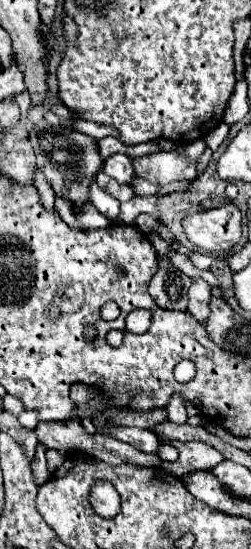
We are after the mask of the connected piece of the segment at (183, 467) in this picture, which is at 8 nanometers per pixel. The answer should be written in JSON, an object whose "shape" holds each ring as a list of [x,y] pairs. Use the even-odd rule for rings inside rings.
{"shape":[[[156,433],[156,437],[160,443],[174,445],[180,453],[178,461],[161,463],[160,469],[163,468],[170,475],[186,475],[186,473],[194,473],[194,471],[212,471],[222,461],[222,455],[206,443],[198,443],[198,441],[180,443],[180,441],[172,441],[172,439],[158,435],[158,433]]]}

